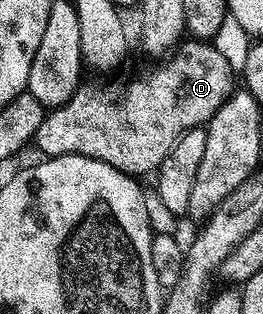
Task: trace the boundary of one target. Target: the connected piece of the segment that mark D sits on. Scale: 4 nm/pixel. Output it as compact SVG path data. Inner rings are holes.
M188 38L183 41L163 61L157 72L152 73L148 80L136 80L124 92L120 104L112 100L103 100L92 88L81 86L74 95L61 106L51 109L45 115L42 126L36 131L35 147L44 151L45 157L50 156L85 156L98 162L106 162L114 166L114 170L125 172L127 176L144 178L144 175L155 173L160 163L174 150L174 142L186 134L191 128L203 128L208 121L226 102L234 91L232 76L234 69L222 54L210 42Z

